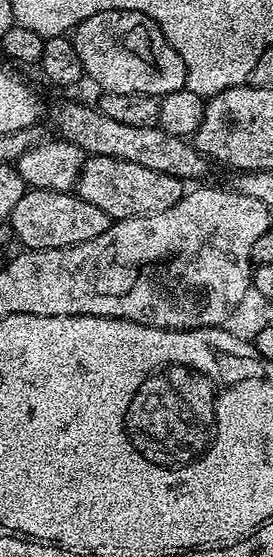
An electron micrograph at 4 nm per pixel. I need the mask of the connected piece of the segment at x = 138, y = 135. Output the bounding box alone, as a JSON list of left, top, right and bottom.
[52,104,210,182]

